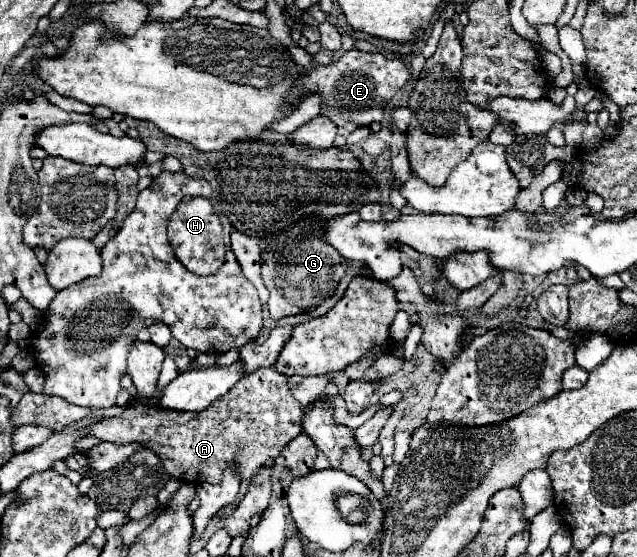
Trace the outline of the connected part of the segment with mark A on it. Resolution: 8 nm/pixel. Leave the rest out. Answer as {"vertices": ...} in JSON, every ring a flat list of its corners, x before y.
{"vertices":[[257,368,255,372,243,376,231,392,215,400,211,408,205,408,205,412,163,412,159,404,149,406,145,398,135,398,133,408,127,408,123,416,113,416,107,420,95,420,91,428,87,428,89,436,95,436,99,440,109,440,115,444,127,444,127,442,141,442,145,448,159,454,163,460,165,470,187,484,219,484,223,478,223,472,229,468,231,462,236,462,237,470,243,480,251,480,260,468,265,466,267,460,275,460,285,444,301,434,301,418,303,408,301,404,289,394,287,388,287,376,277,372,275,368]]}

